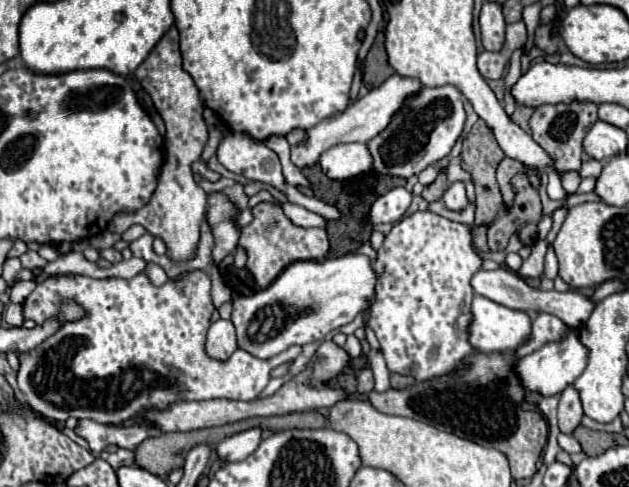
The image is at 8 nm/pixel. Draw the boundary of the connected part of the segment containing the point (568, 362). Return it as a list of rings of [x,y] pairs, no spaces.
[[[569,332],[565,340],[545,344],[541,350],[517,360],[517,368],[513,368],[513,372],[521,376],[521,384],[525,384],[525,390],[537,392],[541,396],[555,396],[561,394],[567,386],[571,386],[581,376],[585,366],[587,366],[587,350],[579,342],[577,332]]]

